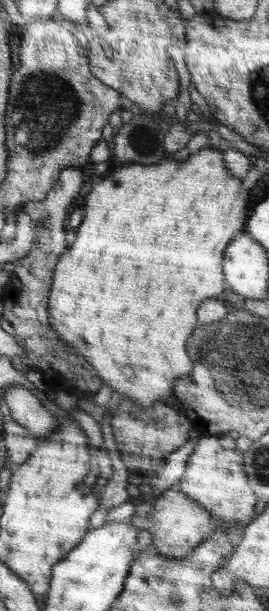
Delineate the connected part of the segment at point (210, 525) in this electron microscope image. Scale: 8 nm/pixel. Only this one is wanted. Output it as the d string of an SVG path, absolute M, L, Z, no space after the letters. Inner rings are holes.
M175 485L163 493L157 502L153 502L153 512L149 513L147 517L136 518L133 516L132 524L136 528L150 532L153 538L152 552L155 558L160 556L183 558L189 553L193 553L193 549L201 545L216 530L220 521L215 520L204 506L197 504L191 498L187 498L183 492L179 492L179 486Z

